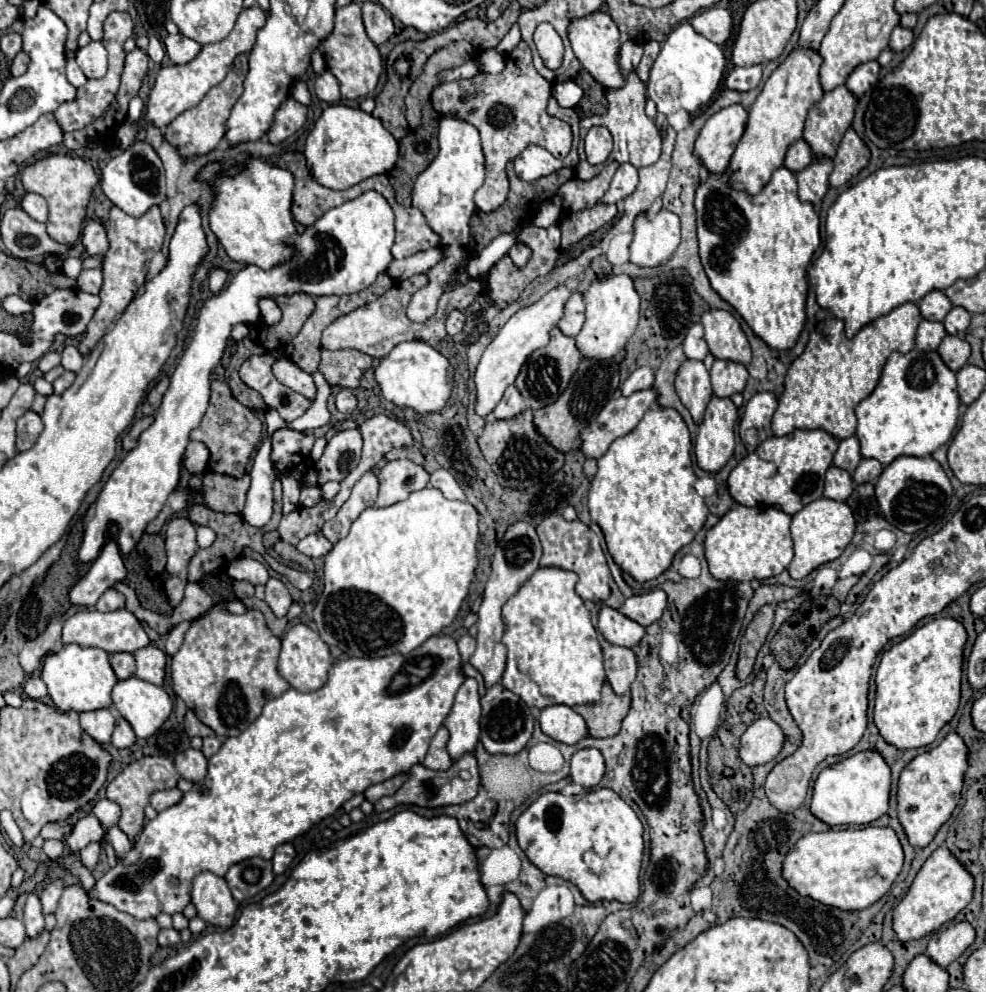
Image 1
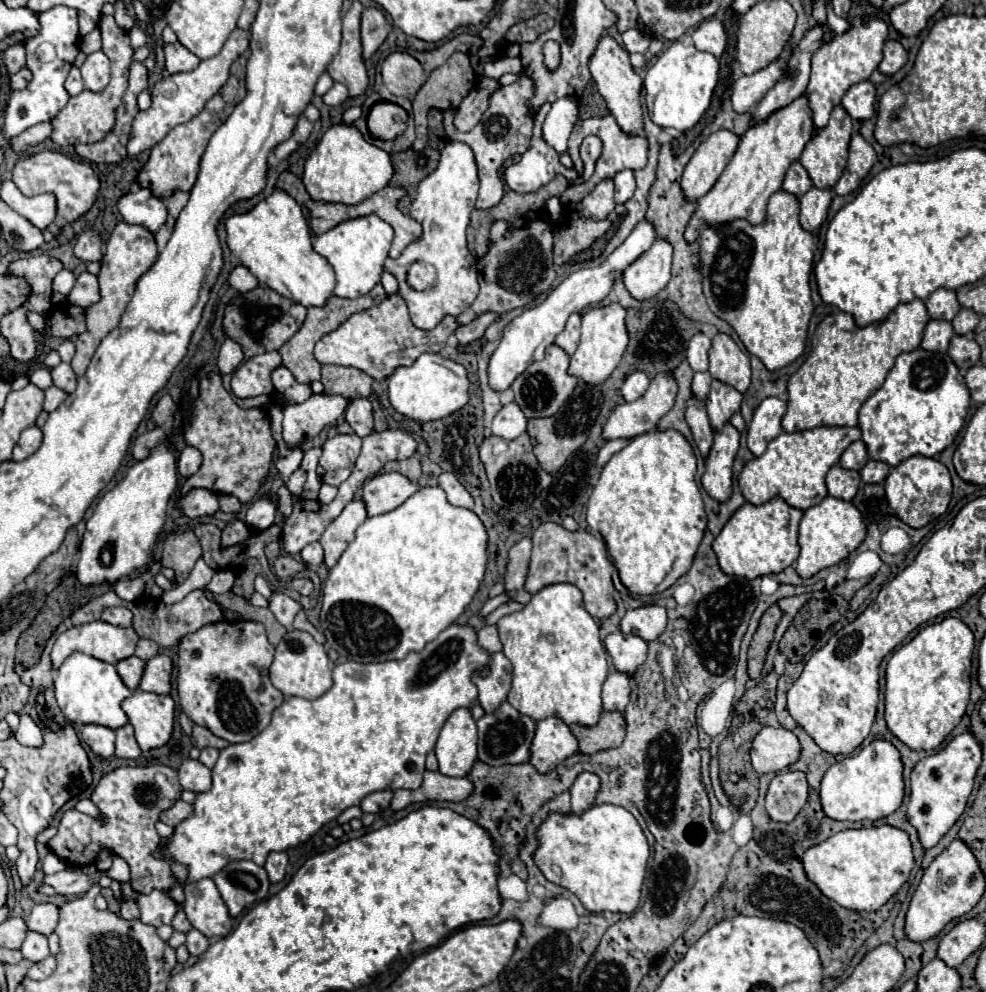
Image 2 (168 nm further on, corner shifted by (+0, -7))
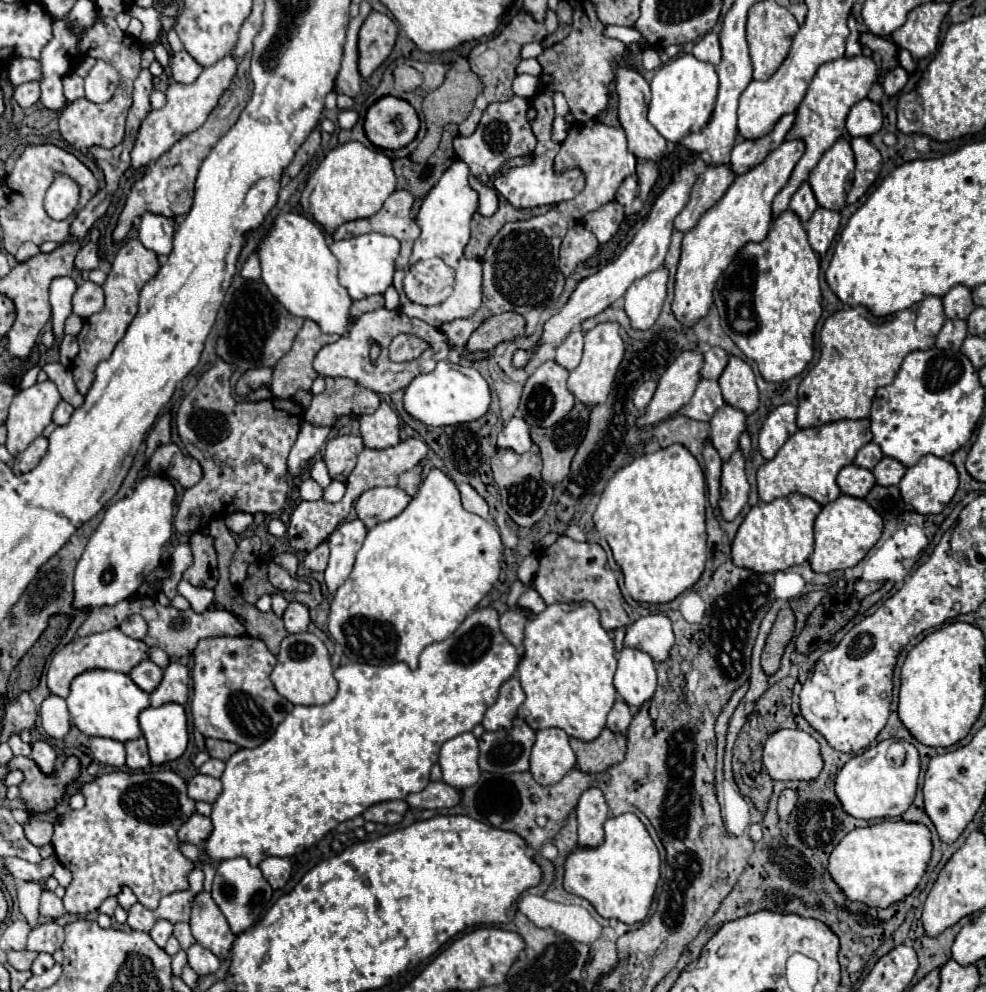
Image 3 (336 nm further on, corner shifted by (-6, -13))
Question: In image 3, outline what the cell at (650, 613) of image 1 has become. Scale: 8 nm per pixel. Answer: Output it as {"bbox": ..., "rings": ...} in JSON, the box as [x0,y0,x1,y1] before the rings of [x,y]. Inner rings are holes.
{"bbox":[625,614,675,662],"rings":[[[649,614],[627,628],[625,646],[647,652],[653,660],[663,662],[675,642],[671,620],[663,614]]]}

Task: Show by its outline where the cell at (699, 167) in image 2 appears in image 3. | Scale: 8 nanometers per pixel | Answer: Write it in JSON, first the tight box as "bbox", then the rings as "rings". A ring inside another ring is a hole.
{"bbox":[675,164,735,232],"rings":[[[731,164],[707,166],[705,172],[697,176],[697,182],[691,188],[689,202],[675,218],[675,228],[681,232],[691,230],[697,224],[699,216],[725,194],[725,190],[733,180],[735,180],[735,172],[731,170]]]}

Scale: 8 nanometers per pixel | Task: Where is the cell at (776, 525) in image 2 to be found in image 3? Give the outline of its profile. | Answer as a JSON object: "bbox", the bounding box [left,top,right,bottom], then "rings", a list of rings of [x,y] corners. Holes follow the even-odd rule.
{"bbox":[731,494,821,574],"rings":[[[801,494],[777,498],[769,504],[759,502],[747,512],[735,534],[731,546],[731,560],[735,562],[735,566],[743,566],[759,574],[779,572],[795,564],[807,562],[807,558],[813,552],[813,522],[819,512],[821,506],[815,500],[805,498]]]}

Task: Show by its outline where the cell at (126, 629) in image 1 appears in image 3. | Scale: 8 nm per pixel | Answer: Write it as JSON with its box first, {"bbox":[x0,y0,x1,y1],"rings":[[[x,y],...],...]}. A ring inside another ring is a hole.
{"bbox":[47,628,147,698],"rings":[[[111,628],[107,632],[99,632],[99,634],[89,634],[85,638],[75,638],[71,640],[65,648],[61,648],[47,670],[47,684],[49,690],[55,696],[67,698],[69,694],[69,682],[71,678],[75,678],[77,674],[85,672],[85,670],[93,670],[93,668],[105,668],[105,670],[115,670],[115,672],[123,672],[127,674],[133,666],[137,666],[141,660],[147,658],[147,644],[143,640],[135,640],[125,636],[119,628]]]}

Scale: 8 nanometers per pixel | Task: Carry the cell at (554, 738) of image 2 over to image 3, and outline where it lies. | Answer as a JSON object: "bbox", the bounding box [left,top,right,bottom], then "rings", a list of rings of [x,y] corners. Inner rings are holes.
{"bbox":[529,728,575,786],"rings":[[[547,728],[537,732],[531,752],[529,772],[541,786],[559,782],[571,768],[575,768],[575,752],[569,746],[569,736],[561,728]]]}

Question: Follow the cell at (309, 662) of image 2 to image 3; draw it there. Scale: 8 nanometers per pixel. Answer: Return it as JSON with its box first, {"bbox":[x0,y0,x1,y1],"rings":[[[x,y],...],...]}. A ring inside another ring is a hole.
{"bbox":[271,632,337,704],"rings":[[[311,632],[289,634],[281,642],[281,650],[277,654],[277,666],[271,672],[271,680],[275,690],[293,704],[327,704],[337,694],[337,680],[333,676],[333,666],[325,644]]]}

